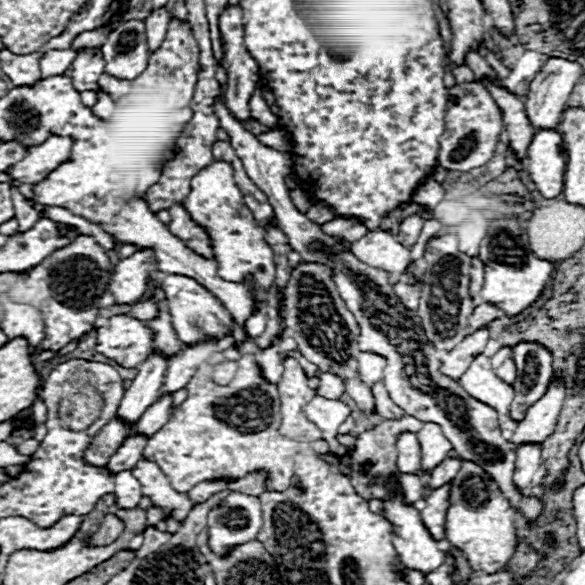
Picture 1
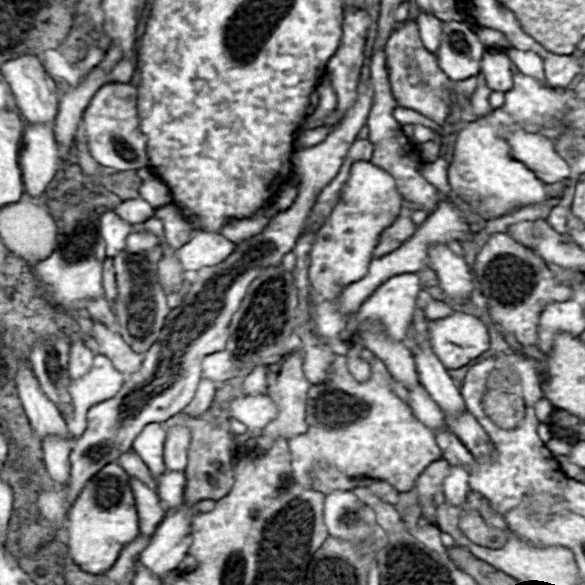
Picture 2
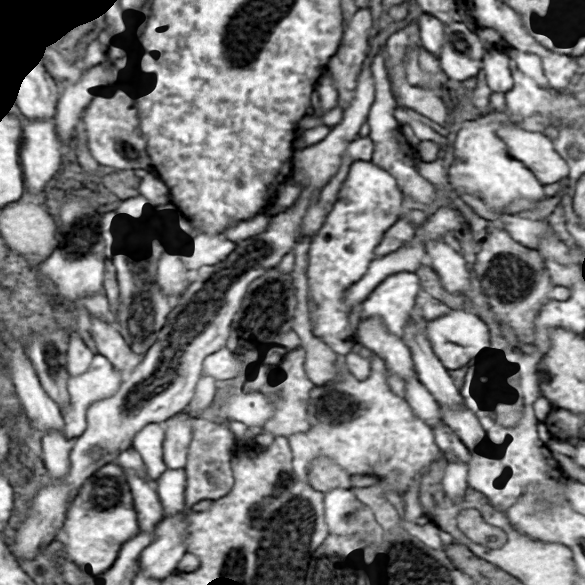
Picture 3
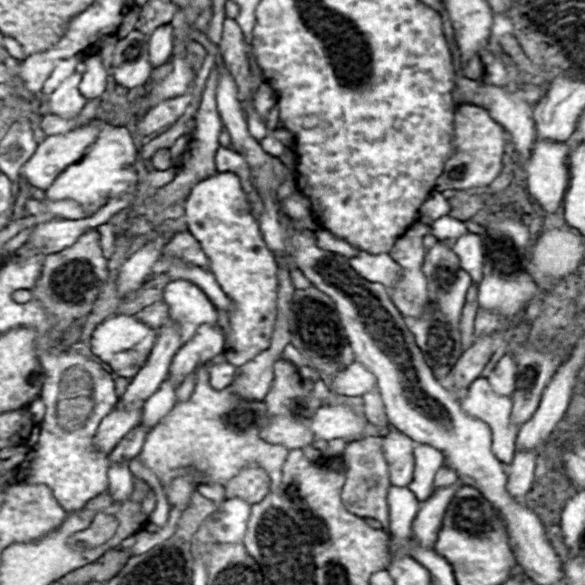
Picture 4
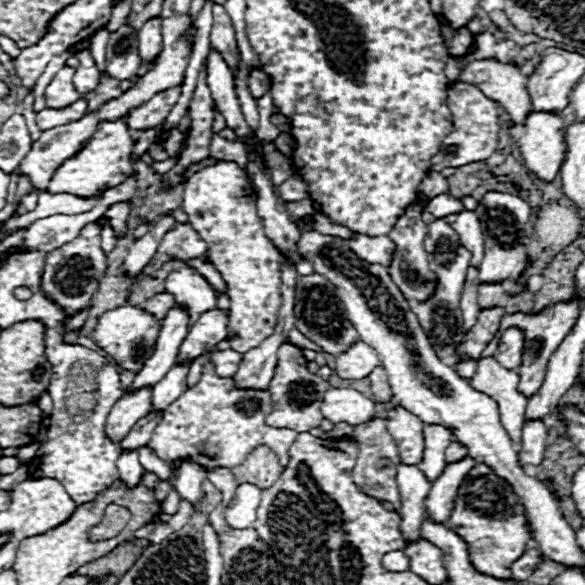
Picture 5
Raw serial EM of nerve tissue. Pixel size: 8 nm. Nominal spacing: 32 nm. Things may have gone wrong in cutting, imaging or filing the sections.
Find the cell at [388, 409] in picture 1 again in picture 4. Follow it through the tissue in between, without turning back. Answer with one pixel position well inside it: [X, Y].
[376, 410]

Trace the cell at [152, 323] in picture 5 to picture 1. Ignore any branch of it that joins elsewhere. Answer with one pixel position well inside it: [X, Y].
[123, 339]

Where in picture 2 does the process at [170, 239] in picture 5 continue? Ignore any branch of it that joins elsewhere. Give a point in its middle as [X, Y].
[401, 229]

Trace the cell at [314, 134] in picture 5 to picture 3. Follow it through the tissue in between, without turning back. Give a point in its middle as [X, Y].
[250, 28]

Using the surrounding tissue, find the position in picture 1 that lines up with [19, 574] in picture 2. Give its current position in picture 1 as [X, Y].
[565, 574]

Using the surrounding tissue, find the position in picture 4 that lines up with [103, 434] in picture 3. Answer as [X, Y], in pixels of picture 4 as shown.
[473, 456]

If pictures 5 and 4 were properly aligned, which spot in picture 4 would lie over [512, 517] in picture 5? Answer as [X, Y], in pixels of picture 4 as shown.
[500, 541]

